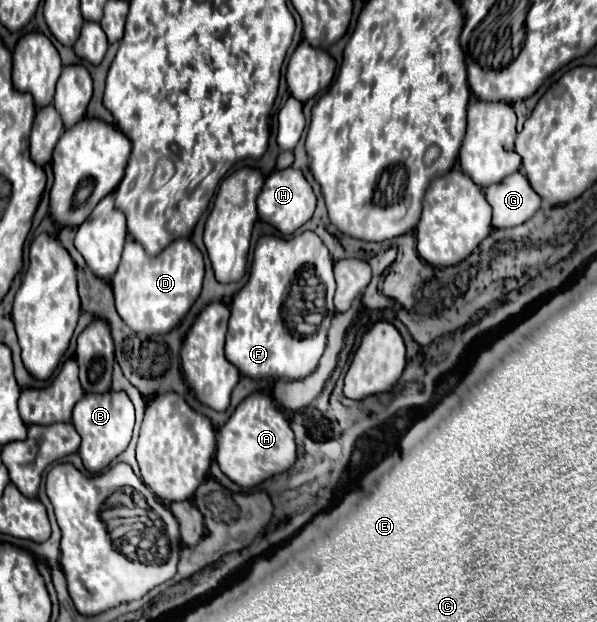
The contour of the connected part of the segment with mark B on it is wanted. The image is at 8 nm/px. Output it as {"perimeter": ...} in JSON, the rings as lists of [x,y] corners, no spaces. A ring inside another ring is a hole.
{"perimeter":[[[109,390],[105,394],[85,394],[73,408],[73,426],[81,436],[79,456],[83,458],[83,466],[97,474],[127,448],[135,426],[135,410],[125,392]]]}

